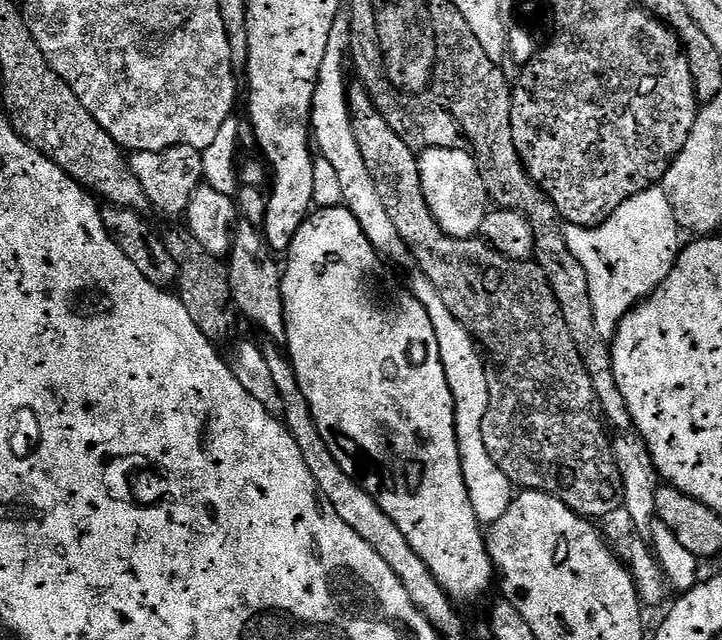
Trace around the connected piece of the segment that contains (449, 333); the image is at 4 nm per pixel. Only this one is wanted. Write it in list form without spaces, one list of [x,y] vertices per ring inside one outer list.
[[[422,271],[413,273],[410,291],[418,302],[422,302],[422,306],[426,306],[426,314],[430,314],[430,322],[434,322],[434,334],[438,334],[438,350],[446,370],[446,382],[456,403],[456,441],[470,506],[474,506],[474,514],[480,519],[481,525],[490,526],[498,522],[502,514],[506,514],[514,499],[514,485],[510,478],[506,478],[506,474],[502,474],[502,470],[498,470],[498,466],[494,466],[494,458],[490,458],[490,450],[486,450],[486,442],[482,442],[482,418],[486,418],[486,406],[490,402],[485,357],[466,326],[462,326],[462,322],[450,314],[446,302],[442,302],[442,294],[434,290],[434,282],[430,282],[430,278],[426,278]]]

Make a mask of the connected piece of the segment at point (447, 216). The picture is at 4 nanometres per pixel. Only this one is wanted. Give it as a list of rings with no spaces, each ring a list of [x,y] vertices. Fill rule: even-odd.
[[[426,148],[419,153],[420,177],[422,178],[422,194],[426,194],[426,206],[430,206],[430,214],[442,226],[446,234],[456,240],[471,240],[477,235],[490,210],[490,201],[486,182],[476,165],[476,157],[465,148]]]

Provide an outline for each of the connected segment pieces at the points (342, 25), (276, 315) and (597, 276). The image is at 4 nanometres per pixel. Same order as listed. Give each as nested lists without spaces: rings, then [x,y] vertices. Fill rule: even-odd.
[[[346,10],[335,16],[331,26],[330,39],[326,44],[326,55],[319,67],[319,77],[316,80],[314,98],[312,99],[312,114],[310,132],[313,143],[320,156],[314,158],[314,198],[316,208],[336,208],[342,203],[359,220],[363,233],[370,238],[376,251],[381,254],[389,252],[400,260],[408,260],[410,253],[400,241],[398,230],[394,230],[394,222],[387,217],[383,209],[381,195],[374,186],[366,162],[354,139],[352,123],[348,108],[348,78],[346,68],[352,46],[352,17]]]
[[[245,222],[235,225],[230,255],[226,260],[233,305],[243,319],[245,316],[246,319],[253,320],[272,339],[269,341],[280,342],[284,338],[286,322],[284,321],[284,303],[282,302],[282,290],[280,289],[282,268],[279,263],[276,265],[275,259],[277,260],[277,257],[270,251],[263,235],[261,235],[256,226]]]
[[[663,187],[647,188],[642,194],[630,197],[606,222],[594,228],[564,228],[564,237],[578,262],[586,270],[586,278],[590,282],[590,302],[594,306],[594,326],[598,326],[598,334],[611,341],[616,335],[618,326],[626,313],[642,300],[648,299],[655,292],[663,280],[668,277],[670,270],[676,264],[676,257],[680,255],[682,247],[682,229],[674,218],[674,210],[666,198]]]

